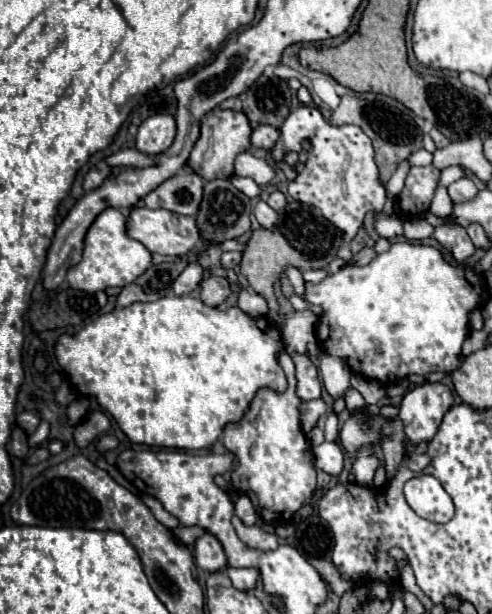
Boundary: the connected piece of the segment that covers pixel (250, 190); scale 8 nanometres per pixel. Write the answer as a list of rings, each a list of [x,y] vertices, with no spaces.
[[[232,176],[230,178],[230,182],[242,192],[242,194],[246,194],[248,198],[256,198],[258,194],[260,194],[260,186],[254,182],[254,180],[250,180],[250,178],[240,178],[240,176]]]

